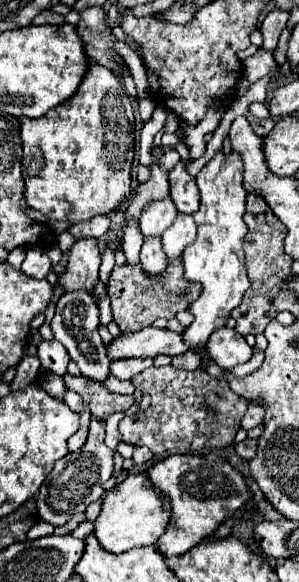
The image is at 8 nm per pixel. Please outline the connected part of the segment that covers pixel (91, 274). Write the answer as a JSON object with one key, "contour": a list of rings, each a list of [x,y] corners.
{"contour":[[[81,238],[69,250],[69,264],[59,274],[57,284],[69,290],[89,290],[93,292],[99,280],[101,266],[101,250],[97,246],[97,238]]]}

